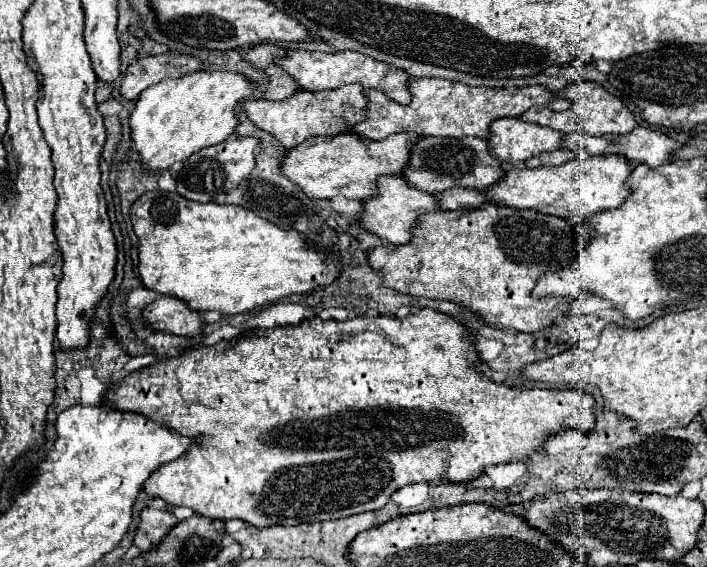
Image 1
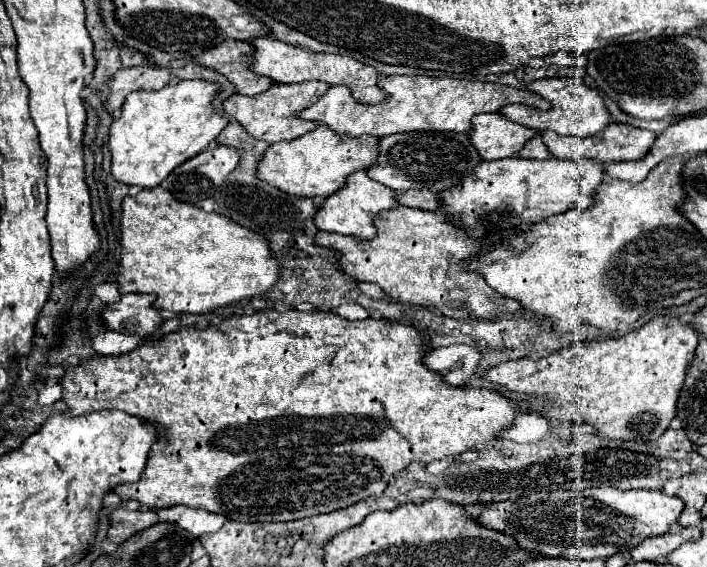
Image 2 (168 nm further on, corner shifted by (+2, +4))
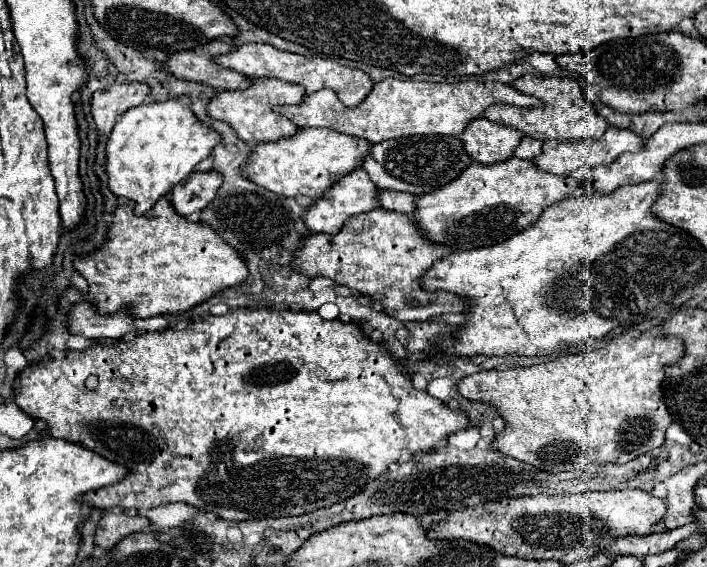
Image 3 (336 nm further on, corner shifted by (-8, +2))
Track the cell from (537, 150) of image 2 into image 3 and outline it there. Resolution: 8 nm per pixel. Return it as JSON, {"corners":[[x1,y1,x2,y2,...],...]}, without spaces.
{"corners":[[525,137,519,143,519,147,515,149,515,157,519,157,519,159,535,159,541,153,541,147,543,147,543,141,533,139,533,137]]}

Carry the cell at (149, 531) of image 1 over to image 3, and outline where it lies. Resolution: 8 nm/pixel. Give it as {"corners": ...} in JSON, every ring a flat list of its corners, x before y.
{"corners":[[105,513,103,519,99,521,97,533,95,533,95,543,107,551,111,551,123,537,131,533,145,531,151,525,147,517,141,515,115,515,115,513]]}

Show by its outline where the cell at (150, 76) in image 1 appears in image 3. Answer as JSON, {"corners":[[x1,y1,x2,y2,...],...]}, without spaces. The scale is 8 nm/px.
{"corners":[[115,81,103,91,95,91,91,99,91,113,95,117,97,129,101,133,111,133,119,117,135,107,151,101,151,87,147,83,137,83,137,81,127,81,119,83]]}

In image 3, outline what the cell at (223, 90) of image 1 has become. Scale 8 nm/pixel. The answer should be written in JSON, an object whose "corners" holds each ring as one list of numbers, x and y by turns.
{"corners":[[189,95,131,107,113,127,107,141,109,189,117,197,135,201,135,213,143,215,167,195,173,185,185,179,197,163,209,157,217,143,221,143,221,133,197,121]]}

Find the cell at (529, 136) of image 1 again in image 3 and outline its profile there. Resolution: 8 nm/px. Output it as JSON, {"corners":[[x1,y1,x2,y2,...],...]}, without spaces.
{"corners":[[485,117,471,121,463,131,467,153,479,163,499,163,511,159,523,137,523,131,493,123]]}

